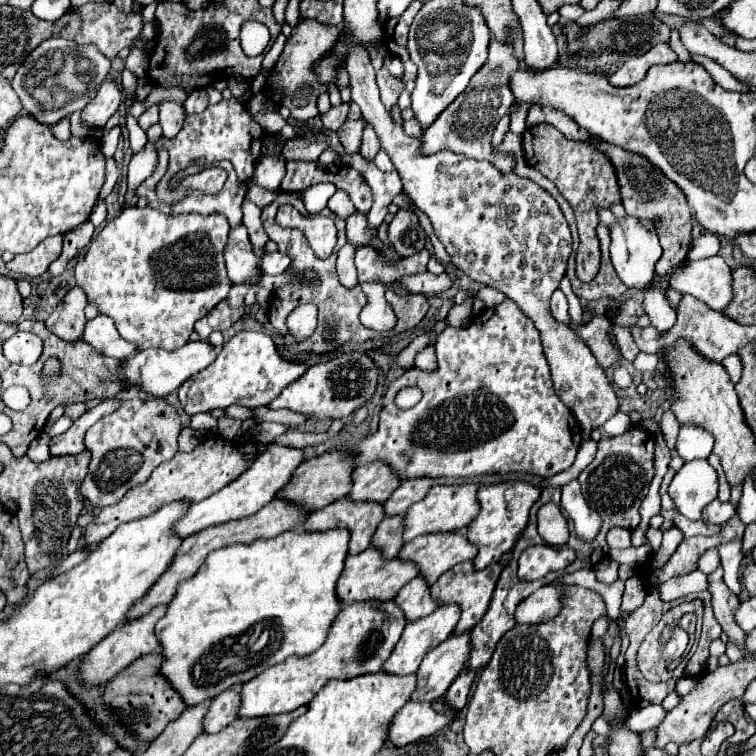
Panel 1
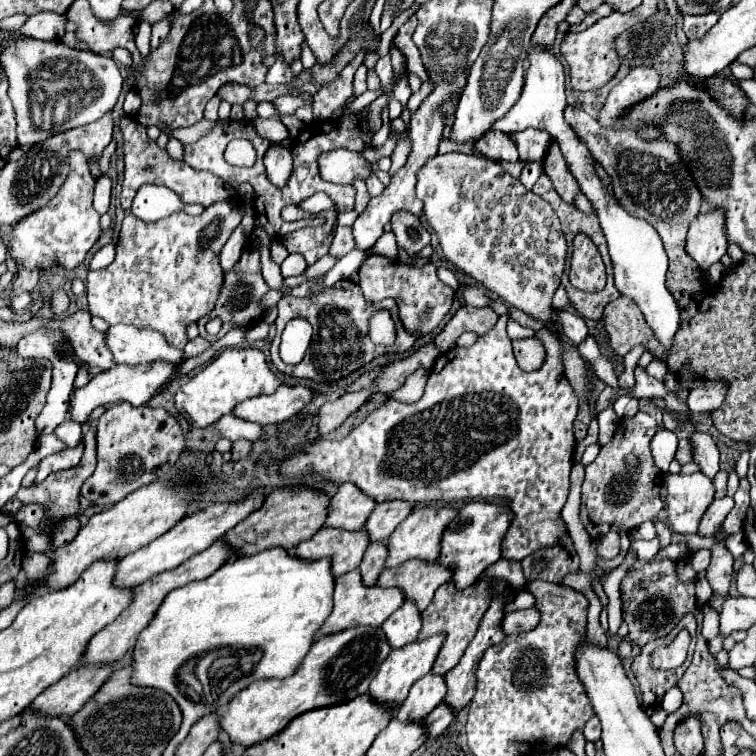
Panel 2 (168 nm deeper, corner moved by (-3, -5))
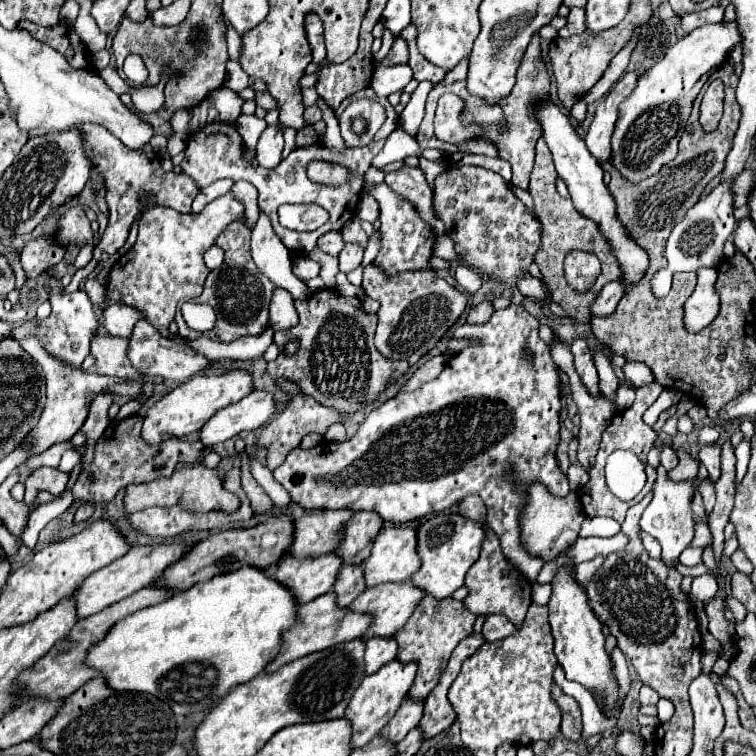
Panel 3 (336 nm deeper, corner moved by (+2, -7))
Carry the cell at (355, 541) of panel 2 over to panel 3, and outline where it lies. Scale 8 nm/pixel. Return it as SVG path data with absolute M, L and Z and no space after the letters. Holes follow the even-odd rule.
M335 551L301 559L295 559L289 553L279 561L275 579L285 583L285 587L289 587L293 595L297 595L297 601L303 605L331 591L341 565L343 559Z

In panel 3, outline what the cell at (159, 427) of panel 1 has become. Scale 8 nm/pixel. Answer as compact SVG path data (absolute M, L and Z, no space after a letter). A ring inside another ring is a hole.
M129 415L125 419L113 421L105 433L99 437L99 443L95 447L93 463L89 463L79 479L75 481L71 493L77 501L83 503L109 503L117 495L119 489L125 489L127 485L147 483L159 477L169 477L175 471L175 465L193 465L203 459L203 443L201 441L185 441L185 439L165 439L159 445L151 445L141 439L141 427L143 417L141 415Z

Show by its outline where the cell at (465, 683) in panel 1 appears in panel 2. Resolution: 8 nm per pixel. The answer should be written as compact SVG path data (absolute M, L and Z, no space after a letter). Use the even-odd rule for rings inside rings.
M440 703L440 705L424 719L424 725L426 725L426 729L428 729L428 739L438 737L438 735L454 721L454 717L456 717L456 713L454 713L452 709L448 709L448 705Z

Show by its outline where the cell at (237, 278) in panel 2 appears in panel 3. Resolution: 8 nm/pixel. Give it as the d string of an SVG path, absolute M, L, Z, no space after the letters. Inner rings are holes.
M231 223L219 237L217 237L217 245L221 249L225 249L225 261L219 269L213 269L205 281L205 289L203 295L197 299L197 303L205 303L211 305L217 313L217 323L211 331L193 331L187 327L180 306L183 305L179 301L175 314L175 322L179 325L179 333L183 337L189 339L199 339L199 337L209 337L213 341L233 341L237 337L245 337L245 335L259 335L265 331L267 327L267 317L269 317L269 301L271 301L271 293L275 289L275 285L263 277L257 269L257 265L251 259L251 231L243 225L243 223Z

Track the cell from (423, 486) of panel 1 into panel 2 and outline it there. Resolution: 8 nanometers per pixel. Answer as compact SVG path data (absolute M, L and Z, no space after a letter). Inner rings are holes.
M384 501L374 507L370 513L364 529L370 537L370 541L382 541L392 535L392 531L402 523L412 507L406 501Z

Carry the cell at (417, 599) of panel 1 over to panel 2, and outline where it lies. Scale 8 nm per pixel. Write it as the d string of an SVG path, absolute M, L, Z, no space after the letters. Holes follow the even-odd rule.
M406 601L384 621L382 629L388 637L388 645L392 645L392 649L400 649L416 639L420 631L420 611L412 601Z

